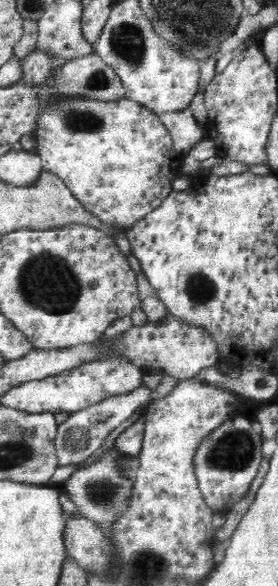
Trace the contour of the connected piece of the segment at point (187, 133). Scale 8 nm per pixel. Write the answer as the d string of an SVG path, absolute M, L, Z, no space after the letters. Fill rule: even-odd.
M190 108L179 112L156 113L156 115L172 136L174 149L178 153L188 154L198 142L211 135L207 127L196 121Z

